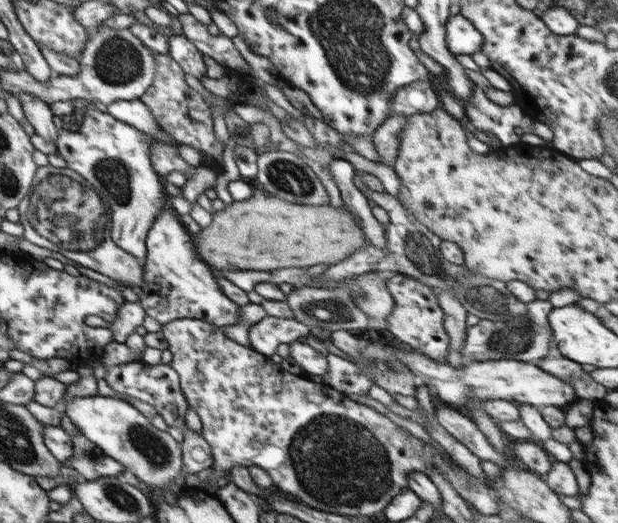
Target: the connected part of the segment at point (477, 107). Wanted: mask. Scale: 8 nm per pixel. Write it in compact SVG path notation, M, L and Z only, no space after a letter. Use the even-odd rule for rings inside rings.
M475 84L470 98L463 103L470 125L479 131L489 131L499 139L503 148L513 147L520 141L515 127L521 127L525 133L532 133L533 117L519 106L502 106L493 103L485 92Z

